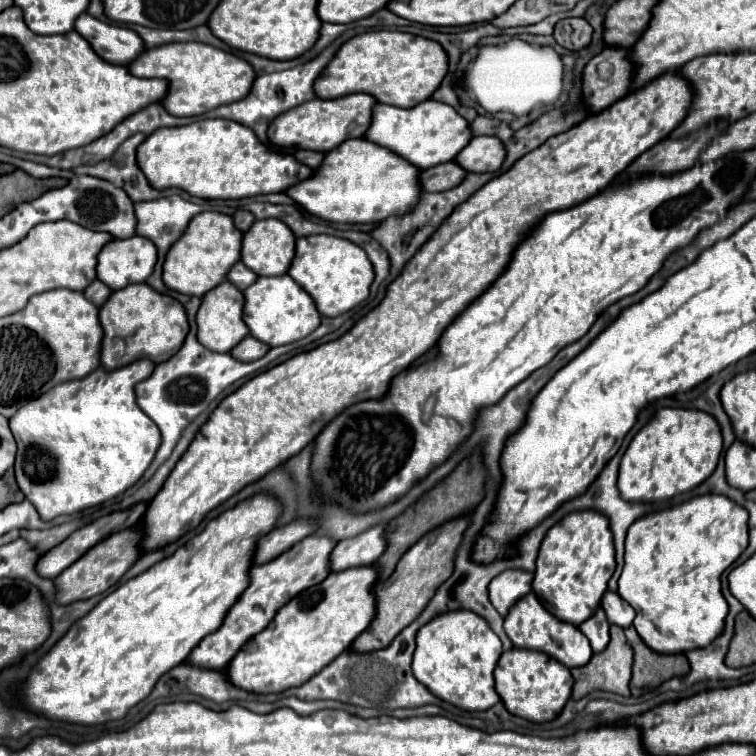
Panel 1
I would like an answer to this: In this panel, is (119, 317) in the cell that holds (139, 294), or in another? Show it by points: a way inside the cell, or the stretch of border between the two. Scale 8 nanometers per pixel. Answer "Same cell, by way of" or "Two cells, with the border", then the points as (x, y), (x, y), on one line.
Same cell, by way of (133, 304)

